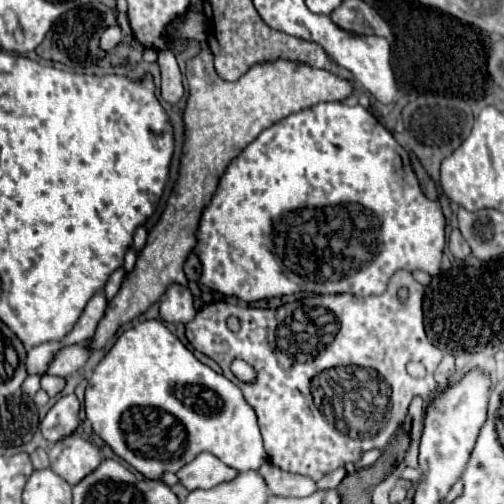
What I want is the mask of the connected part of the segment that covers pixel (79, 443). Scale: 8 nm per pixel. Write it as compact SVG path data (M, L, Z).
M72 434L56 442L48 450L48 456L50 456L52 470L60 478L64 478L70 486L78 484L84 476L94 472L102 462L100 450L92 442L80 438L78 434Z

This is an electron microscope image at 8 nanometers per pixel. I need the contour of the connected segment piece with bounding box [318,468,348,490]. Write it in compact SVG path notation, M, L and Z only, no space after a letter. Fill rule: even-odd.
M338 468L336 472L330 472L328 476L324 476L320 482L318 482L318 488L320 490L330 490L330 488L338 488L338 484L344 480L346 476L346 468Z

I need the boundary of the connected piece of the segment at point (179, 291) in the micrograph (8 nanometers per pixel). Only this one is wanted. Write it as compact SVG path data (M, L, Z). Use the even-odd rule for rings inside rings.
M170 284L160 300L160 316L166 322L190 322L196 310L192 304L192 294L180 284Z

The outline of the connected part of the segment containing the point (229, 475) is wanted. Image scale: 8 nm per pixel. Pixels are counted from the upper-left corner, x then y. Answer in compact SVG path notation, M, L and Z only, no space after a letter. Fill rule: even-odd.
M202 452L200 456L196 456L196 460L180 468L176 476L180 478L182 486L194 490L194 488L212 488L216 484L230 482L238 476L238 470L228 468L224 462L216 460L216 456L212 456L210 452Z

